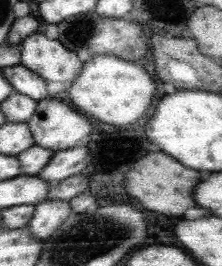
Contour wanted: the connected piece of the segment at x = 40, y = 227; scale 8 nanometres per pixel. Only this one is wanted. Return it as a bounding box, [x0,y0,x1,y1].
[28,200,72,240]

